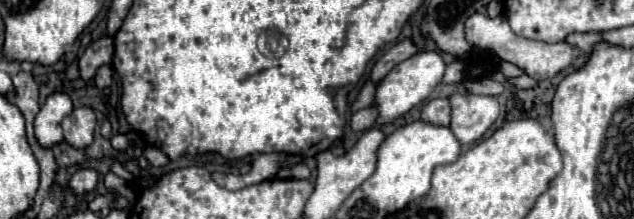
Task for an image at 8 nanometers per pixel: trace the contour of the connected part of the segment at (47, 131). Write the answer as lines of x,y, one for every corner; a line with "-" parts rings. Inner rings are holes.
51,94
47,98
45,106
35,116
35,138
41,146
53,148
53,146
65,142
63,130
61,130
61,120
65,116
69,116
71,110
73,110
73,104
67,94

